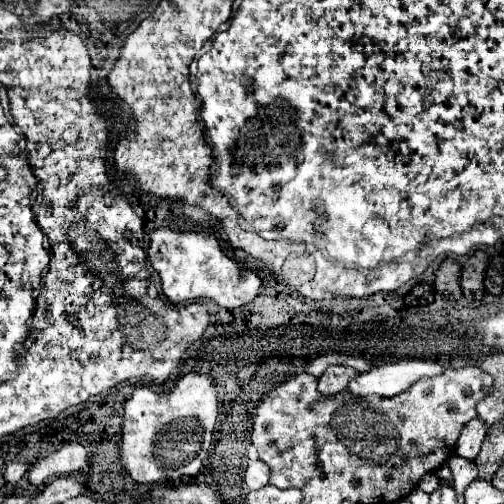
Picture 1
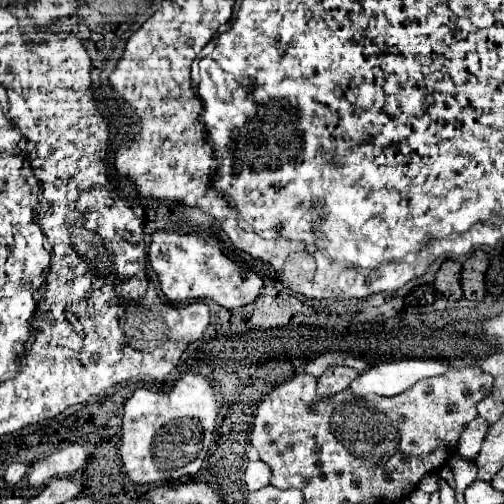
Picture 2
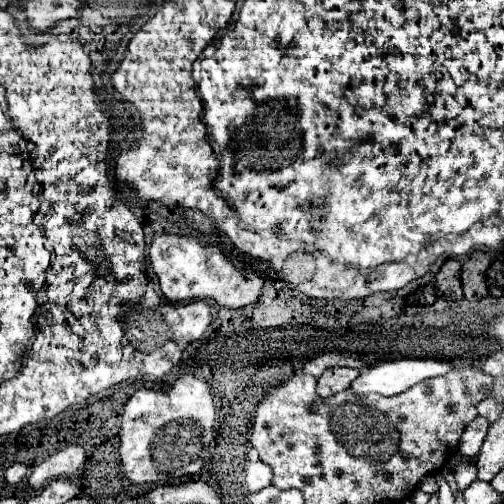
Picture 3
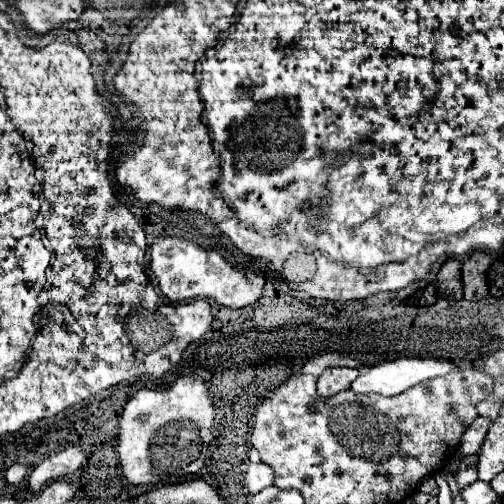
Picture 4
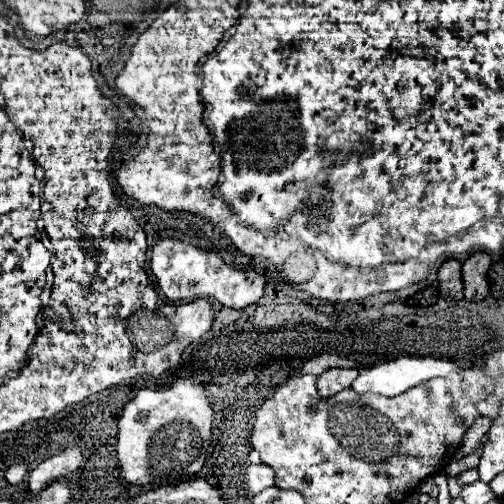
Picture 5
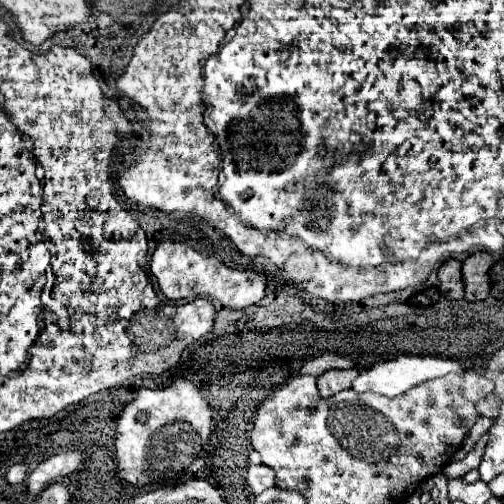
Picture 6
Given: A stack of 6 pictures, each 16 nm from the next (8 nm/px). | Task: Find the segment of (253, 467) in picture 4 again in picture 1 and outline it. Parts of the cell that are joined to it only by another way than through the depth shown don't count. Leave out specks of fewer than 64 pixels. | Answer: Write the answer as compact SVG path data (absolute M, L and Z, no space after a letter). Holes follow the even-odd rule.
M248 460L246 472L244 472L244 482L248 490L260 490L268 484L270 480L270 468L262 460Z

